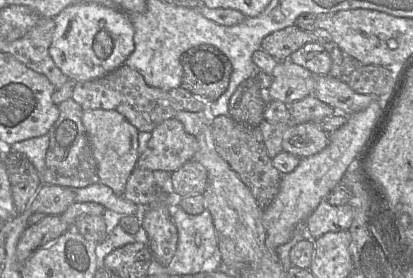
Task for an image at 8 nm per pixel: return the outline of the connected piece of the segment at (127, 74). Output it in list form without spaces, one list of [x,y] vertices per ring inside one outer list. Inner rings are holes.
[[[126,64],[103,77],[76,82],[72,99],[83,111],[93,109],[115,110],[133,125],[139,132],[151,133],[163,121],[174,118],[179,111],[201,112],[207,110],[207,103],[180,87],[160,89],[147,85],[144,78]]]

